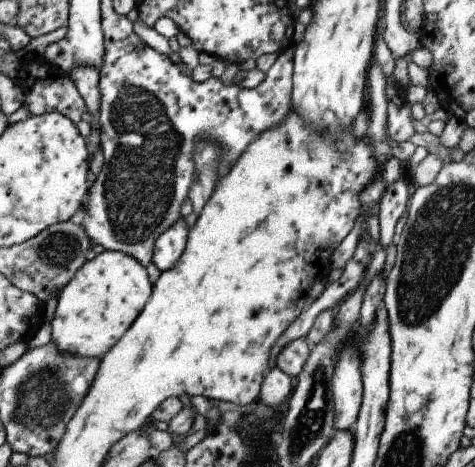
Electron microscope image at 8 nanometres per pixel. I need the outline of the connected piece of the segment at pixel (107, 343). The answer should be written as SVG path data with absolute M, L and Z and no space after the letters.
M105 250L85 262L67 285L61 290L57 300L57 310L51 324L51 342L53 346L59 348L61 354L71 354L71 356L85 356L85 358L105 357L105 354L127 333L133 322L141 314L141 310L151 297L153 288L149 282L146 268L143 267L135 258L121 251Z

